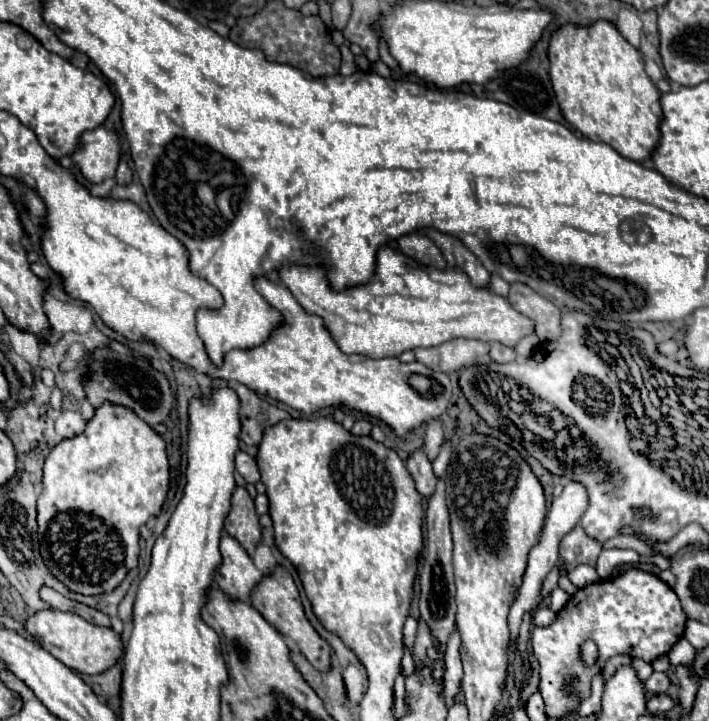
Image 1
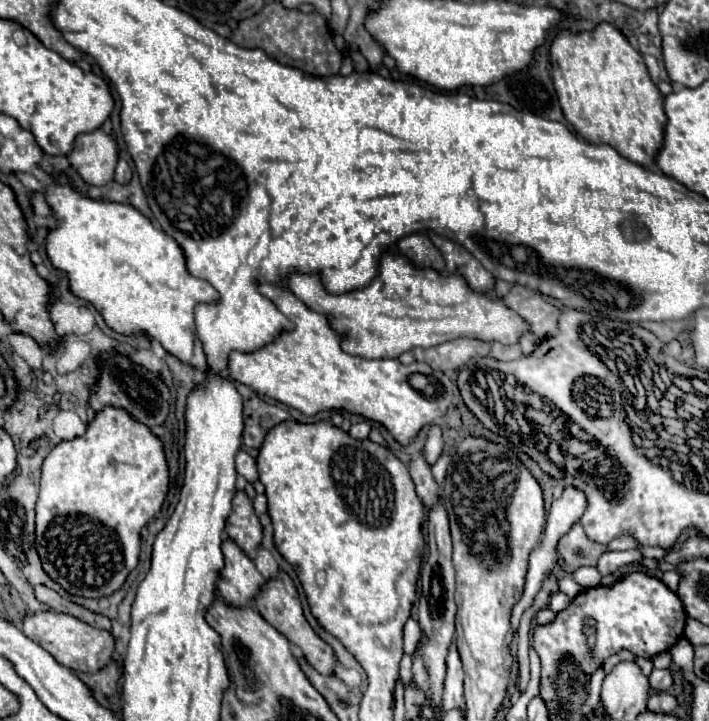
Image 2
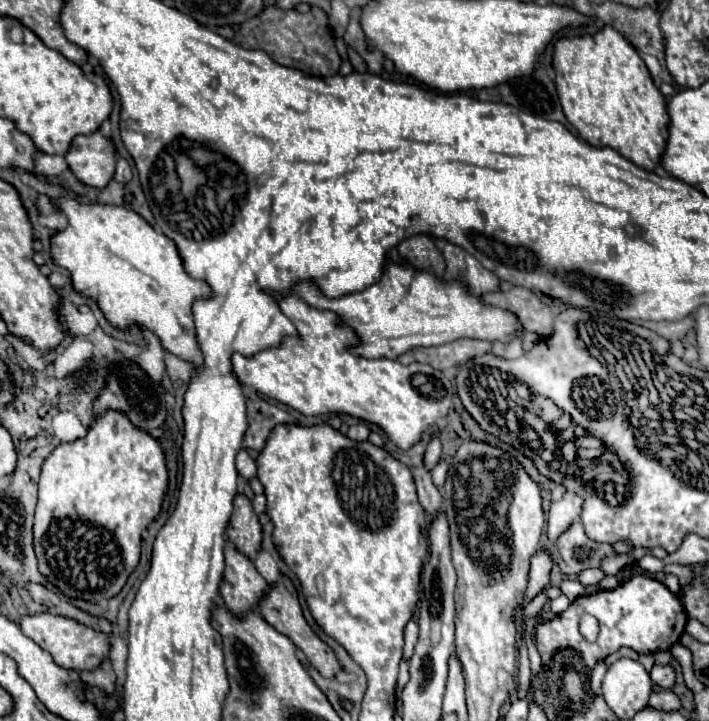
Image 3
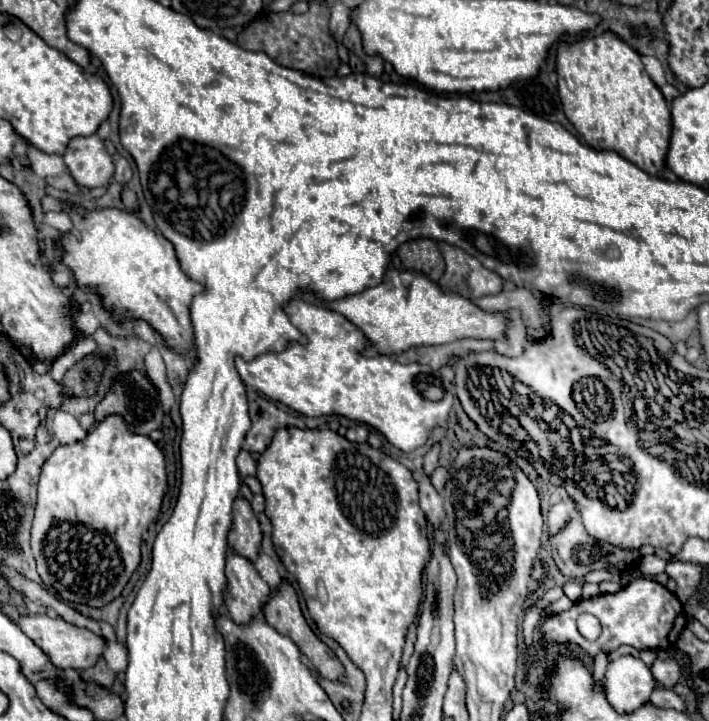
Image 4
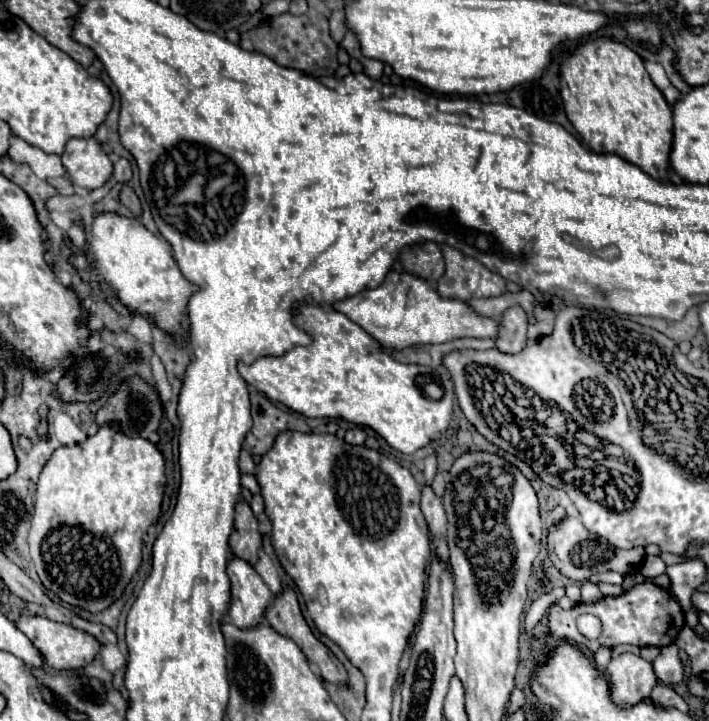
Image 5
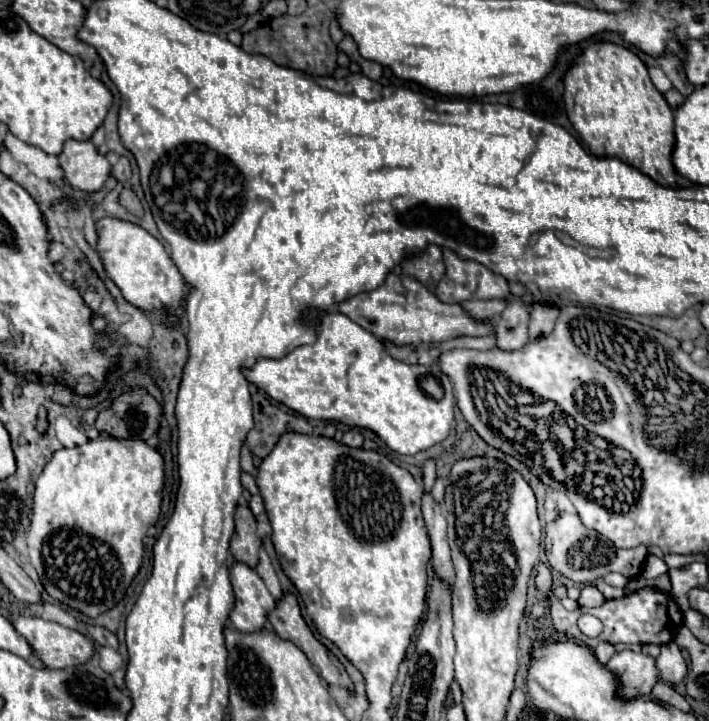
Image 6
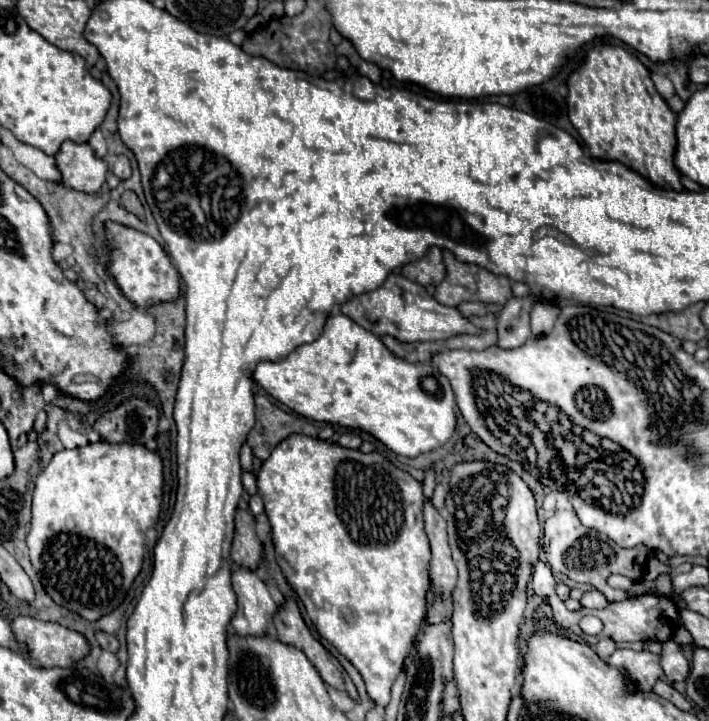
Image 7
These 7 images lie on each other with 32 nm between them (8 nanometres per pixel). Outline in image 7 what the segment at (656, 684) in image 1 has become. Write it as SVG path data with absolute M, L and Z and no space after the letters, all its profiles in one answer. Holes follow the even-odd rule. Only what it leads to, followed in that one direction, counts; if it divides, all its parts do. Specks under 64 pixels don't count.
M668 640L662 644L662 656L660 656L660 666L664 670L664 678L668 682L682 682L688 676L688 662L674 640Z

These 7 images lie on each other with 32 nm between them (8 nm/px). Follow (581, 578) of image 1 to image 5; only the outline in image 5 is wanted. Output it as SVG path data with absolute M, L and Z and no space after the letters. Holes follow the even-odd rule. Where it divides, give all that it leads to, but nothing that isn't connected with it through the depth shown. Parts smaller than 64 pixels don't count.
M602 572L602 574L592 574L588 578L590 582L610 582L610 584L622 584L622 574L618 572Z

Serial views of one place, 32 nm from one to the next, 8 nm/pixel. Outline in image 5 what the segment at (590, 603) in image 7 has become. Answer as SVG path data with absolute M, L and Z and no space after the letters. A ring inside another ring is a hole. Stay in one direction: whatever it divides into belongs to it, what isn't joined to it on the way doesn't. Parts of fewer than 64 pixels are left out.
M584 582L582 584L582 600L580 602L598 602L602 598L602 592L598 590L598 584Z

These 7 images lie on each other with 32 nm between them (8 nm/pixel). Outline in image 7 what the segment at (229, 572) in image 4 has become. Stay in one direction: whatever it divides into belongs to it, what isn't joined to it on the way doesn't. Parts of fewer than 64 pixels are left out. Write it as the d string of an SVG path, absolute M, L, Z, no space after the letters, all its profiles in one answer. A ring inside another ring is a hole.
M236 566L232 570L232 588L238 598L238 608L230 622L234 632L240 636L266 634L272 614L278 608L266 584L256 576L256 572Z

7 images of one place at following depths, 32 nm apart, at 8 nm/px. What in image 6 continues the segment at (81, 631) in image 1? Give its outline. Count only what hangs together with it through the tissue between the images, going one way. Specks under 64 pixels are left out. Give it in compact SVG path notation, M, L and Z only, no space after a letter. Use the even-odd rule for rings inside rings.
M20 616L14 620L14 628L28 640L28 644L34 648L36 656L44 662L46 668L56 668L56 670L70 668L70 666L76 668L80 664L86 664L94 656L94 650L96 650L96 644L88 636L84 636L82 632L66 628L58 622L44 620L44 618Z

